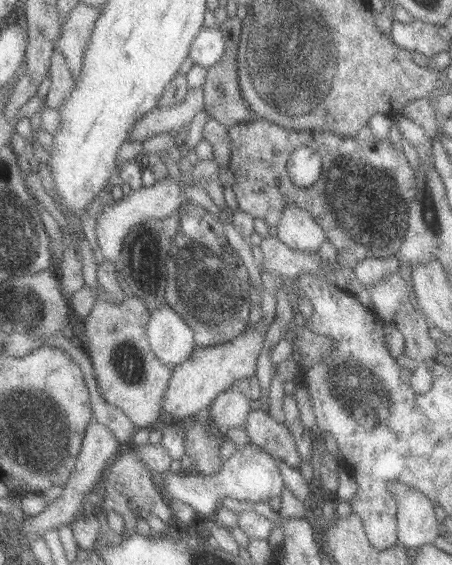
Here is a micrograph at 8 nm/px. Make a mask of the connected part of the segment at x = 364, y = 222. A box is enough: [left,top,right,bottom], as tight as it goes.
[228,118,415,269]

